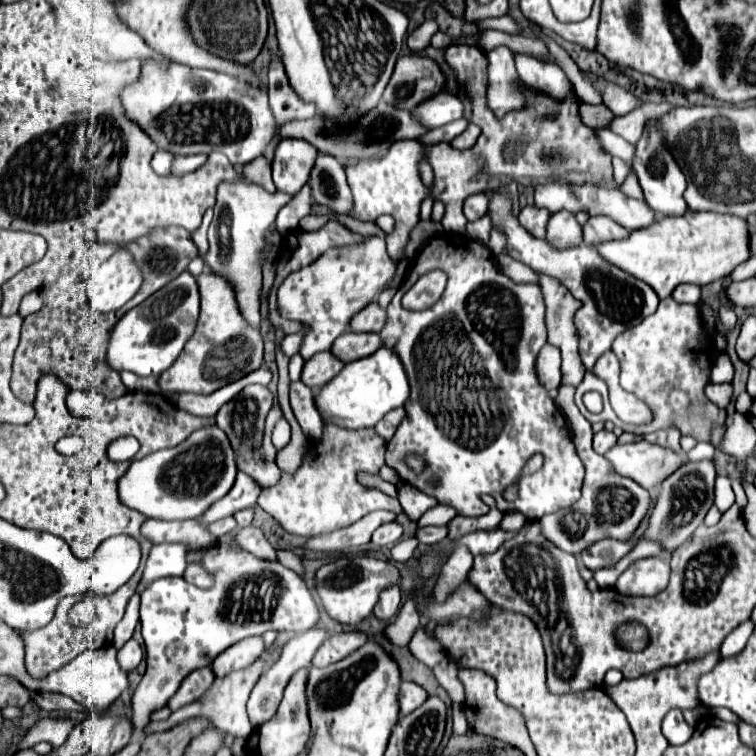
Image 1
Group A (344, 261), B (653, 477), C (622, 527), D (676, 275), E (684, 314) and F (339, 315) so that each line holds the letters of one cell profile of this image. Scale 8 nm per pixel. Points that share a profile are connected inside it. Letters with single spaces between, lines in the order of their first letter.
A F
B
C
D
E

